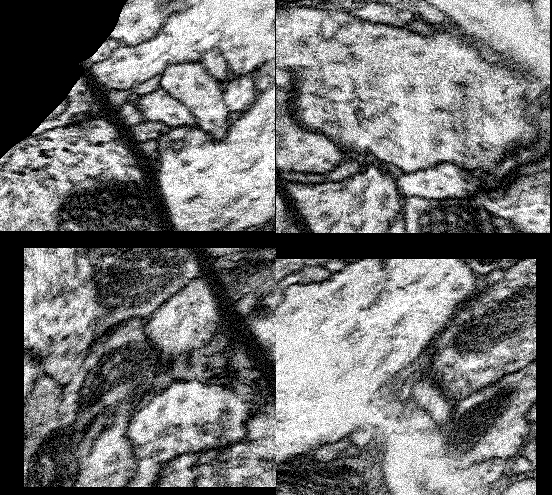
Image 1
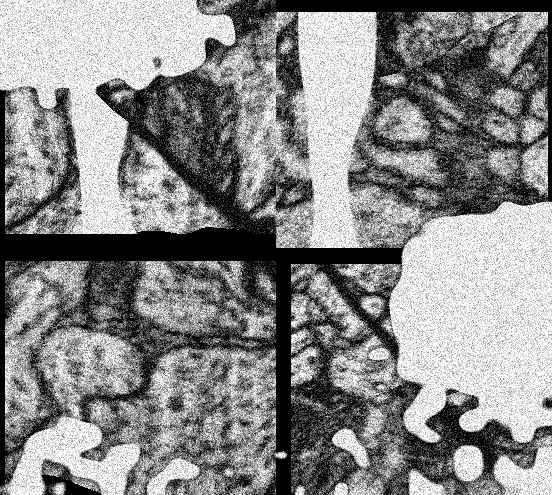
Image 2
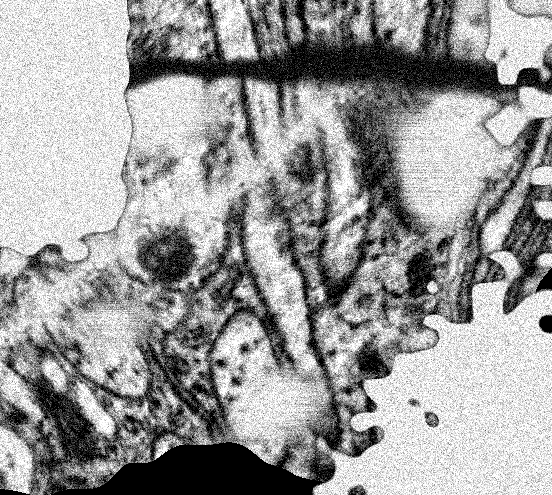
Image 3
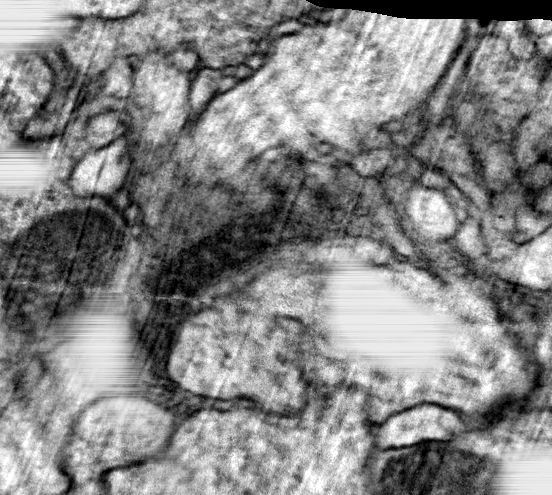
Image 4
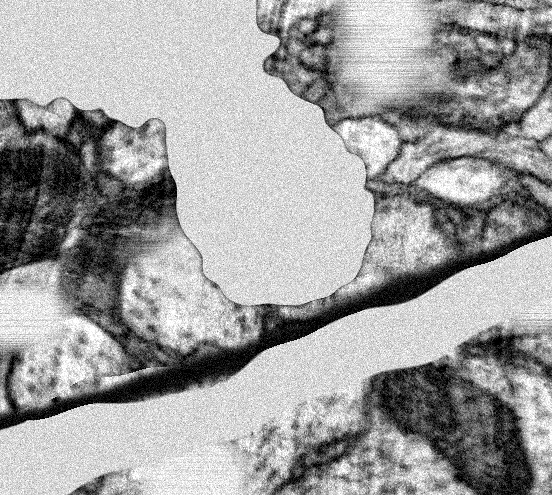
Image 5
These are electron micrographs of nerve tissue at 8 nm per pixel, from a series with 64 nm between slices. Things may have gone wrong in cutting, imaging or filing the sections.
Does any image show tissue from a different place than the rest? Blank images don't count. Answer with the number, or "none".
3

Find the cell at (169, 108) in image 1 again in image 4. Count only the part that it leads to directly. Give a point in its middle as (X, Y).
(119, 83)

